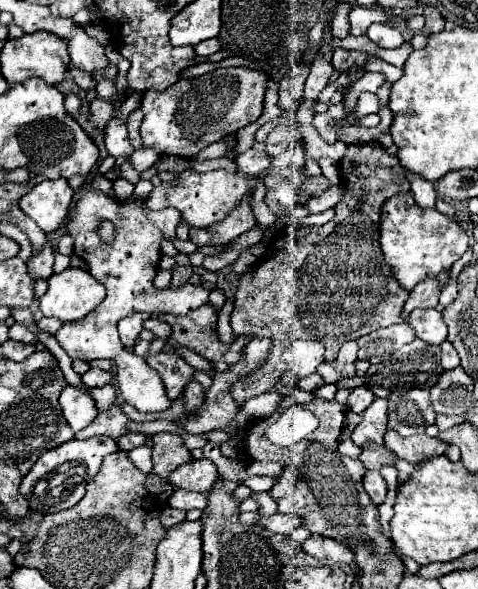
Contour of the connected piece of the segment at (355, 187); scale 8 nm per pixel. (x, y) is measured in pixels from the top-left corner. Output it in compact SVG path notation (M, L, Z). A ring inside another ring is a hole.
M366 142L366 144L346 146L346 154L340 160L340 174L344 174L344 182L342 182L344 192L342 192L342 200L334 206L336 216L324 226L300 226L300 228L292 228L284 238L276 238L270 246L272 254L268 254L264 260L260 260L252 270L242 274L240 278L240 286L236 292L236 306L230 320L232 330L234 334L272 338L274 346L260 370L256 370L246 380L232 386L232 398L238 406L242 406L246 400L258 394L270 392L276 386L276 382L282 378L282 374L288 372L282 352L286 346L290 346L290 342L298 338L320 340L322 326L326 326L326 344L330 344L328 362L332 362L336 360L338 350L346 340L358 340L360 336L366 336L378 328L404 322L400 314L408 298L408 292L402 286L398 286L390 268L386 268L384 256L380 252L380 206L384 204L386 198L410 190L406 170L400 166L398 158L388 154L378 142ZM296 328L298 328L298 338L290 338L290 330Z

